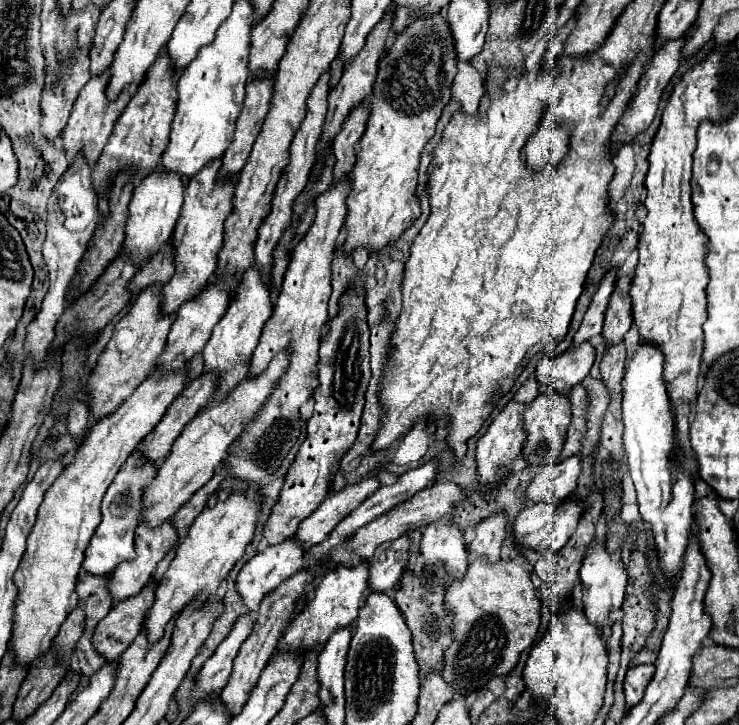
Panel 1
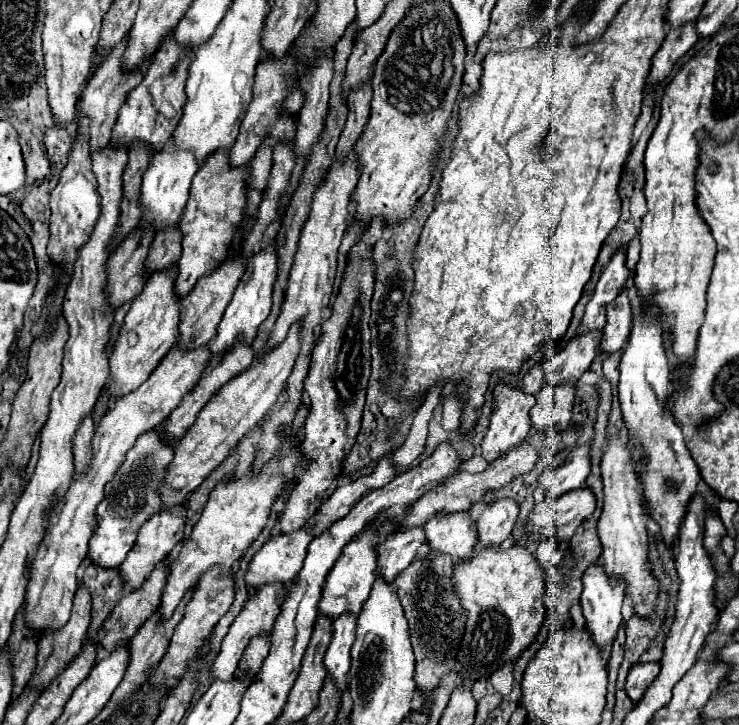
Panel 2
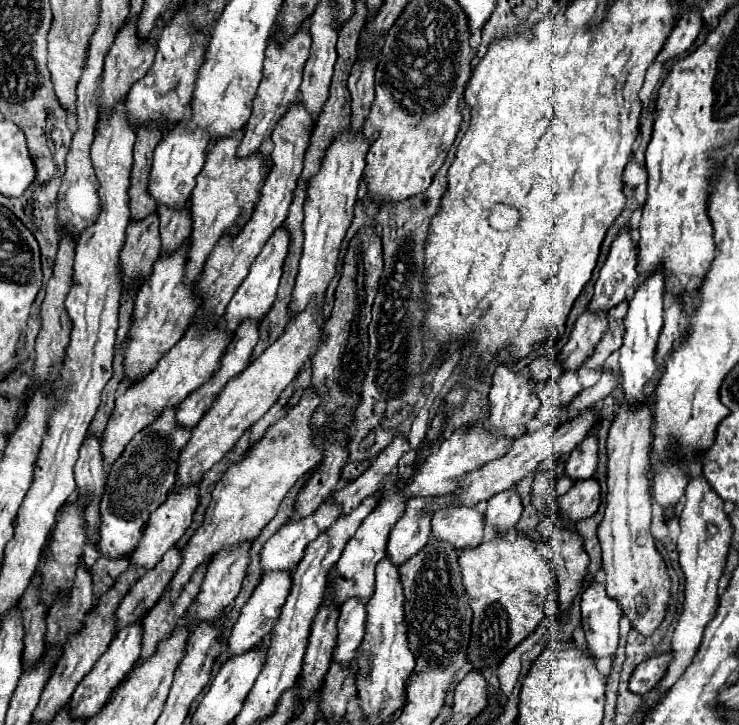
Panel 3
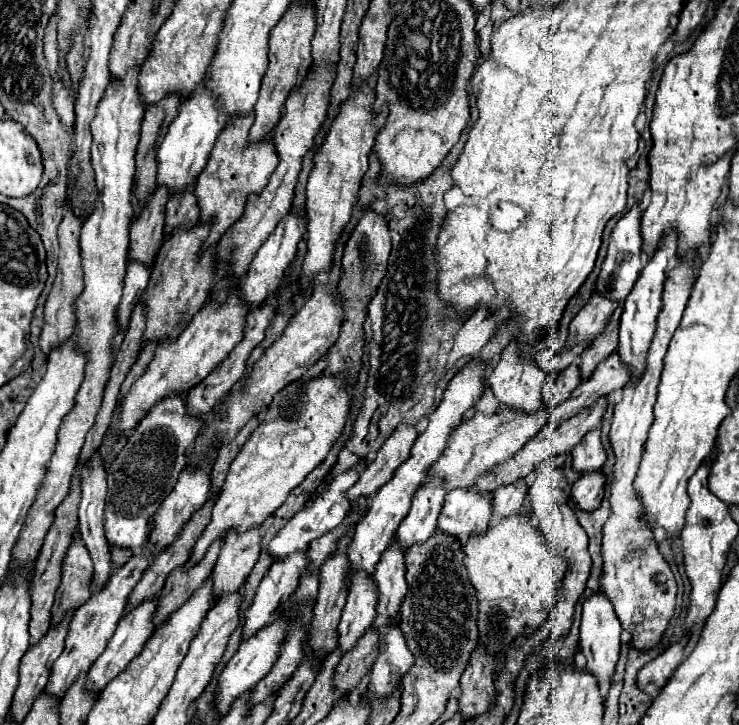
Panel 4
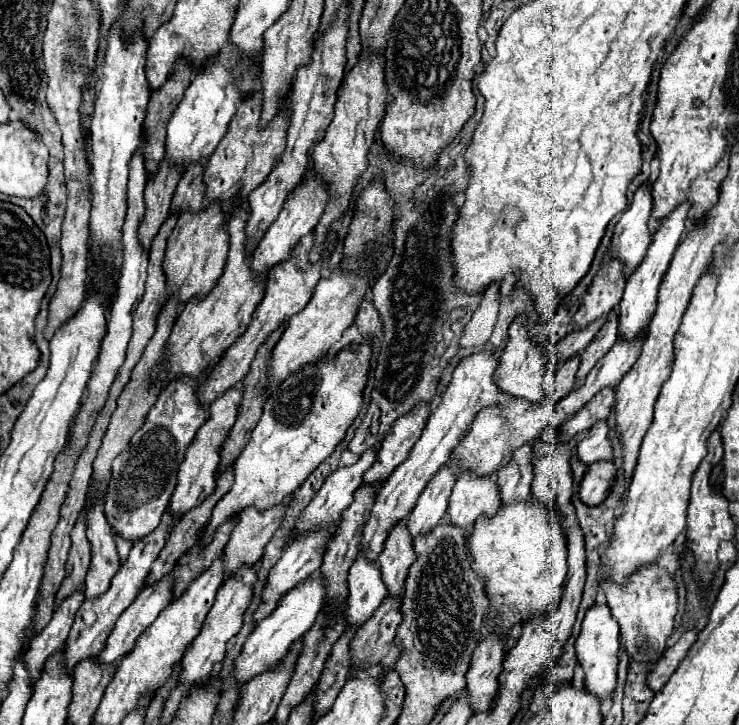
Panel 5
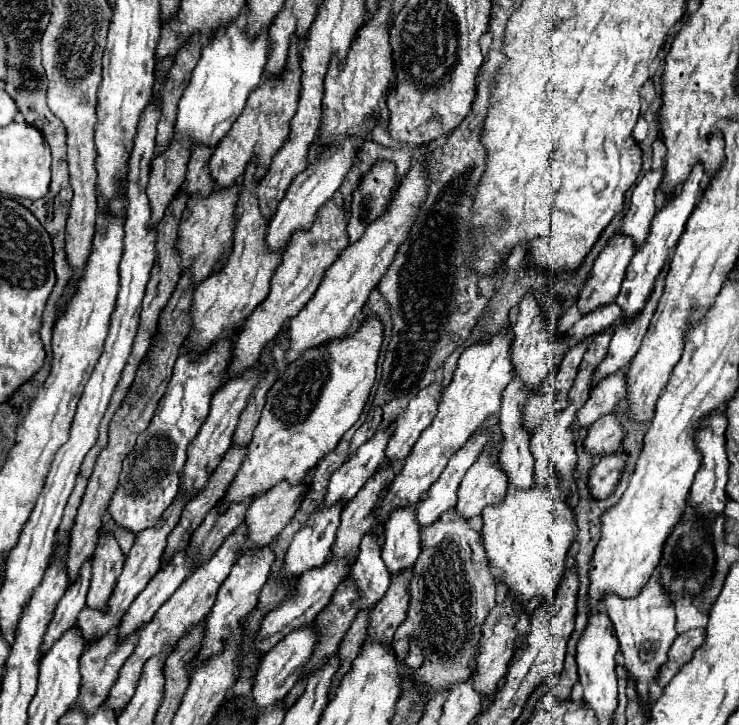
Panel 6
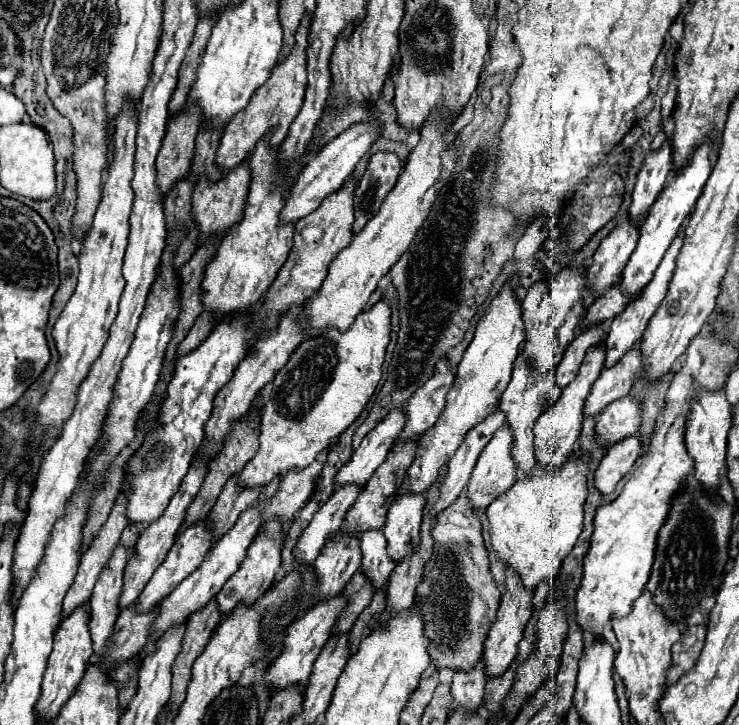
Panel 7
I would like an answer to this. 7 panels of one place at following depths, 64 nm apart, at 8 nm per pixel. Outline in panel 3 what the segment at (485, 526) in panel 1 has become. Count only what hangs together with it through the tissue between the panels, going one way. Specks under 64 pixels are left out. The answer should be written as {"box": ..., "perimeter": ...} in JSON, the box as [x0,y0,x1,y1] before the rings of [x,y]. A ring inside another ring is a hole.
{"box":[486,488,522,532],"perimeter":[[[516,488],[498,492],[488,500],[486,508],[486,526],[492,526],[494,532],[508,532],[522,516],[522,500]]]}

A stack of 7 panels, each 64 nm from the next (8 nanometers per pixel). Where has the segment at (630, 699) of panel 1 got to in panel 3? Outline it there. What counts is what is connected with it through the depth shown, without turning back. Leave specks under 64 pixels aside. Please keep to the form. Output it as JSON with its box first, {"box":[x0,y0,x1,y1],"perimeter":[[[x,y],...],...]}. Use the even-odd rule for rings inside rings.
{"box":[630,652,672,696],"perimeter":[[[672,652],[658,654],[654,658],[644,660],[644,664],[636,666],[636,670],[630,678],[630,690],[634,694],[642,694],[642,696],[656,690],[656,684],[660,684],[660,680],[666,676],[670,662],[672,662]]]}

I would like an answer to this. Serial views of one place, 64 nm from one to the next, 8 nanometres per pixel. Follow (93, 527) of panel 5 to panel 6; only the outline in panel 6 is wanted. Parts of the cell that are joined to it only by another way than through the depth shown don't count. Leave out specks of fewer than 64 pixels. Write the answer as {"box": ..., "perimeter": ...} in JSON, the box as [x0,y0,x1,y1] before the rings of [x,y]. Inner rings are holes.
{"box":[88,536,124,612],"perimeter":[[[114,536],[108,540],[98,540],[96,564],[92,572],[92,584],[88,592],[88,606],[98,612],[108,612],[108,600],[116,588],[116,580],[124,566],[124,554]]]}

